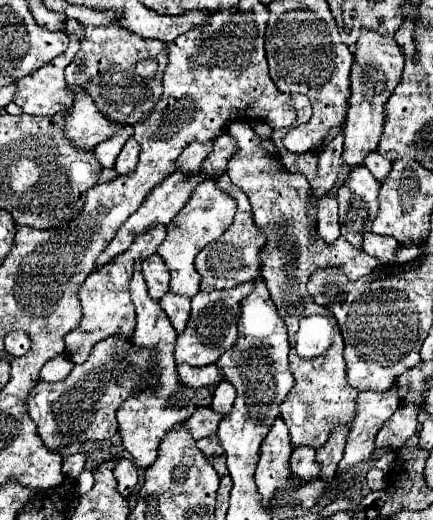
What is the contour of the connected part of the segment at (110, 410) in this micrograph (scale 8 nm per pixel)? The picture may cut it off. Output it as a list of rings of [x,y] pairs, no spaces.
[[[105,338],[97,342],[85,364],[75,364],[71,374],[55,384],[39,382],[27,398],[29,416],[37,424],[39,438],[51,452],[83,440],[107,440],[117,432],[117,406],[131,394],[155,386],[155,350],[139,350],[133,342]]]

